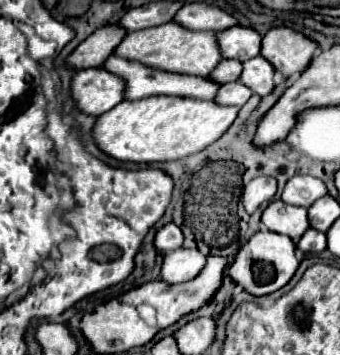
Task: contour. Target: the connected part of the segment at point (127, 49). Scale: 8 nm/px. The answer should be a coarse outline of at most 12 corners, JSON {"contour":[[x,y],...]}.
{"contour":[[173,21],[129,33],[115,49],[149,67],[209,75],[215,31]]}

